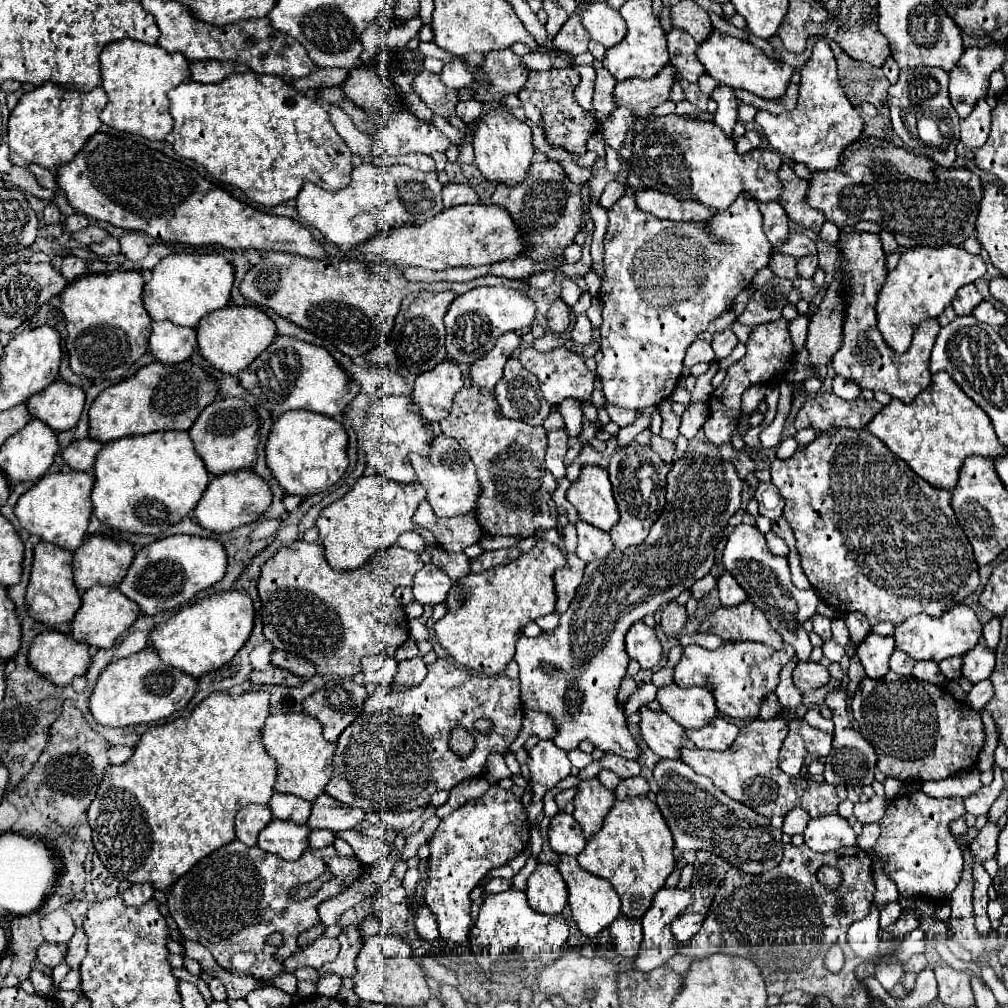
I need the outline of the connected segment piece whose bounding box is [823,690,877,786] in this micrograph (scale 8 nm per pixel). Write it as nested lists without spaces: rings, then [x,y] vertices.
[[[833,690],[825,696],[825,704],[833,710],[833,724],[835,724],[835,732],[833,732],[833,748],[829,752],[829,756],[825,758],[825,782],[829,784],[843,784],[843,786],[867,786],[873,782],[873,774],[875,774],[875,750],[873,746],[857,732],[851,728],[851,722],[847,718],[847,694],[843,690]]]

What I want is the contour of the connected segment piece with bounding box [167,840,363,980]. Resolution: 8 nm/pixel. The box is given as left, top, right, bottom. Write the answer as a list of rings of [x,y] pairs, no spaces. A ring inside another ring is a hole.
[[[231,842],[223,848],[219,848],[217,852],[209,854],[207,858],[203,858],[199,864],[195,864],[195,868],[183,876],[167,894],[167,906],[169,906],[169,914],[173,916],[173,920],[179,926],[179,932],[185,940],[195,940],[199,944],[203,944],[205,948],[211,950],[213,958],[231,972],[237,972],[239,976],[253,976],[257,980],[271,980],[273,976],[281,974],[281,964],[285,958],[289,958],[289,954],[293,954],[297,950],[297,936],[313,926],[317,926],[319,914],[317,908],[321,902],[341,894],[355,878],[359,878],[363,870],[363,864],[359,858],[355,856],[339,856],[337,850],[333,846],[327,848],[307,848],[305,854],[297,860],[297,862],[287,862],[283,858],[277,858],[269,852],[263,852],[259,846],[245,846],[243,842]],[[325,872],[333,874],[331,880],[323,882],[321,888],[315,892],[315,896],[309,896],[305,900],[293,900],[291,892],[295,886],[299,884],[307,884],[313,882],[315,878],[323,876]],[[273,932],[283,934],[283,946],[271,946],[267,944],[267,936],[271,936]],[[239,952],[251,952],[255,954],[255,962],[251,968],[247,970],[235,970],[231,966],[231,958]]]

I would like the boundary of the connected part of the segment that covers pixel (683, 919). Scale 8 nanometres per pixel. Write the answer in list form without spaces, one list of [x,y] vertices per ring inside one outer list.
[[[681,914],[671,924],[671,932],[679,944],[687,944],[701,930],[701,924],[703,924],[703,914]]]

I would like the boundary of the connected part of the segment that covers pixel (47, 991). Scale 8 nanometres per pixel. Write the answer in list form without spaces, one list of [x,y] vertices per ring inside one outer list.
[[[31,970],[31,976],[29,980],[33,982],[33,988],[37,994],[45,996],[45,998],[53,998],[53,978],[51,974],[45,974],[45,972],[39,972],[39,970]]]

